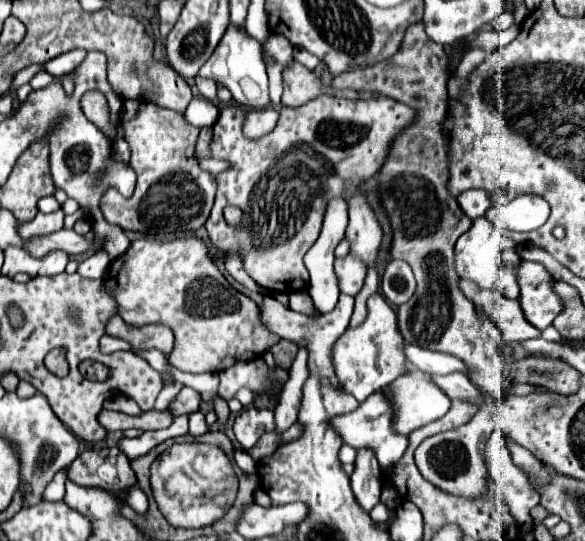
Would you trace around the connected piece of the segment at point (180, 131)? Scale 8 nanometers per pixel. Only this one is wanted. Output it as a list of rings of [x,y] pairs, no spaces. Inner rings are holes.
[[[142,101],[138,115],[124,123],[124,139],[132,149],[130,167],[138,175],[136,191],[130,199],[110,205],[114,211],[106,211],[106,219],[120,225],[124,231],[140,231],[146,235],[200,229],[214,205],[216,179],[212,173],[204,171],[196,159],[194,147],[198,133],[200,129],[190,125],[184,113]]]

